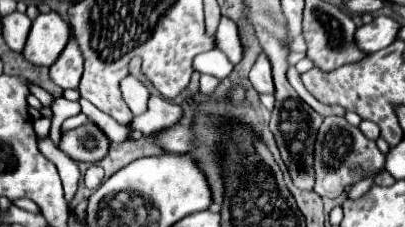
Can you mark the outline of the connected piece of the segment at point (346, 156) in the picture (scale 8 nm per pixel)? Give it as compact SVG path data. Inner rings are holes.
M325 117L321 131L317 133L315 143L315 163L317 163L317 181L315 193L319 197L339 197L343 195L345 185L357 183L369 175L379 173L385 167L385 155L377 149L375 141L367 139L359 127L347 123L343 117Z

